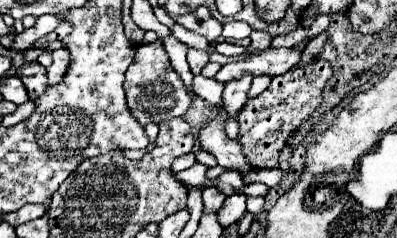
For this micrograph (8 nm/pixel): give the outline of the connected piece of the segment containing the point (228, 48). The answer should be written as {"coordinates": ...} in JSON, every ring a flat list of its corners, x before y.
{"coordinates":[[218,43,216,45,216,51,218,53,222,53,222,55,226,55,226,57,230,57,230,55,240,55,240,53,244,53,248,47,242,47,242,45,234,45,234,43]]}

